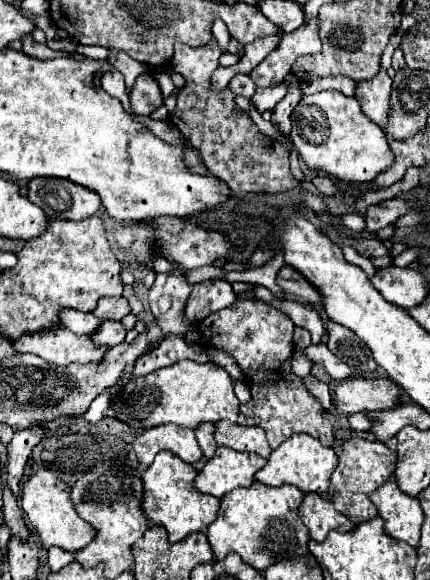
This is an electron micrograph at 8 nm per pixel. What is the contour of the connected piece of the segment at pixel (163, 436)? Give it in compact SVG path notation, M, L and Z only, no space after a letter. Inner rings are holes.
M162 424L150 430L144 430L142 434L134 438L132 448L138 456L138 462L144 466L150 466L154 456L160 450L168 450L190 464L202 458L202 450L194 438L194 432L182 426L170 426L170 424Z

